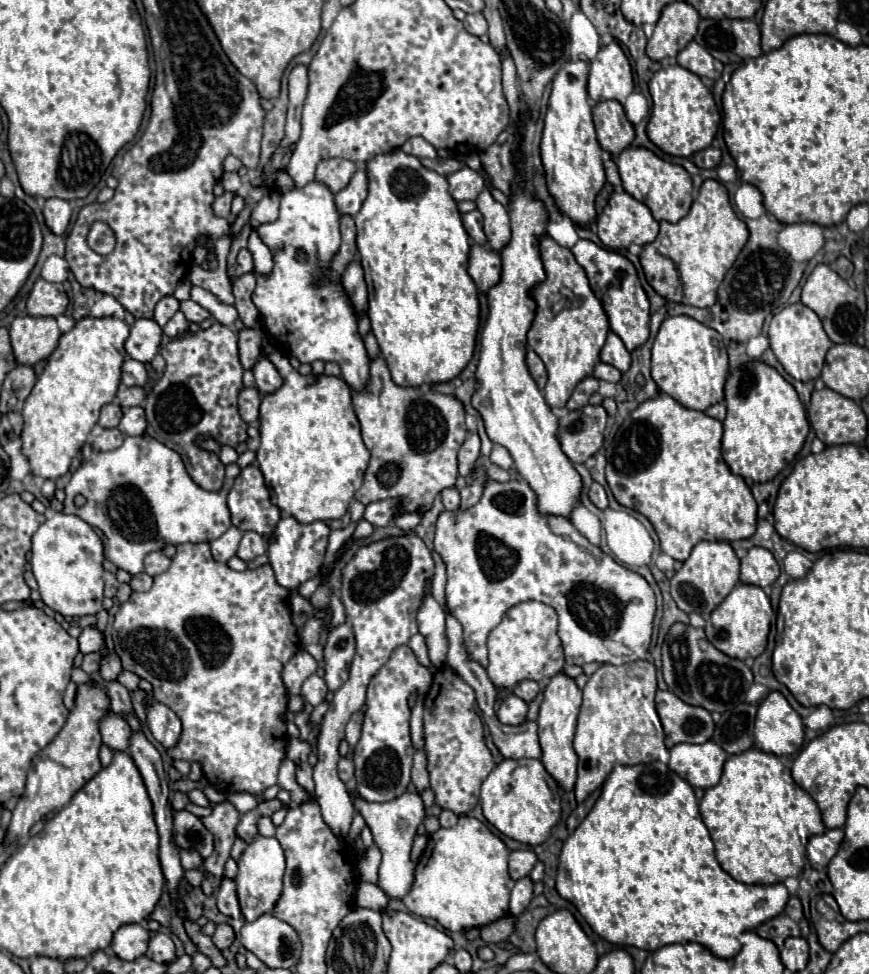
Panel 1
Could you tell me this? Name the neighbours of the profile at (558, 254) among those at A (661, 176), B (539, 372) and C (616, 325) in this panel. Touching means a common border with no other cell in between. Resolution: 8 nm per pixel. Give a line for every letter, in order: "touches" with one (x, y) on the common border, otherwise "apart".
A: apart
B: touches (543, 363)
C: touches (592, 288)

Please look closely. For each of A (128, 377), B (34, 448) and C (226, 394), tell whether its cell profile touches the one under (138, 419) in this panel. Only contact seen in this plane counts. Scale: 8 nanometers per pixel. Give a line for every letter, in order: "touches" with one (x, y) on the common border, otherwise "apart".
A: apart
B: apart
C: touches (145, 417)

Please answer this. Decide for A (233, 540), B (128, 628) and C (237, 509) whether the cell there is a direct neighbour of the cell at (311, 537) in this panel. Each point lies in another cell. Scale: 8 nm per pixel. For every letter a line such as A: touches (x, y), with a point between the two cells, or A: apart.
A: apart
B: touches (277, 581)
C: touches (275, 526)

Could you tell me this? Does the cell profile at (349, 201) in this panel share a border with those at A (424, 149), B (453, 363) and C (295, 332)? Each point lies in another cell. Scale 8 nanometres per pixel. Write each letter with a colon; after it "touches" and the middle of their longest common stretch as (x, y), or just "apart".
A: apart
B: touches (367, 190)
C: touches (335, 206)

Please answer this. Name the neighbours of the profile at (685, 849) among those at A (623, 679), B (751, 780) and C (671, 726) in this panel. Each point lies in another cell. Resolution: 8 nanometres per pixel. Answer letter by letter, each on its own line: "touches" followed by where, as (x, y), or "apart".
A: touches (630, 765)
B: touches (719, 862)
C: apart

